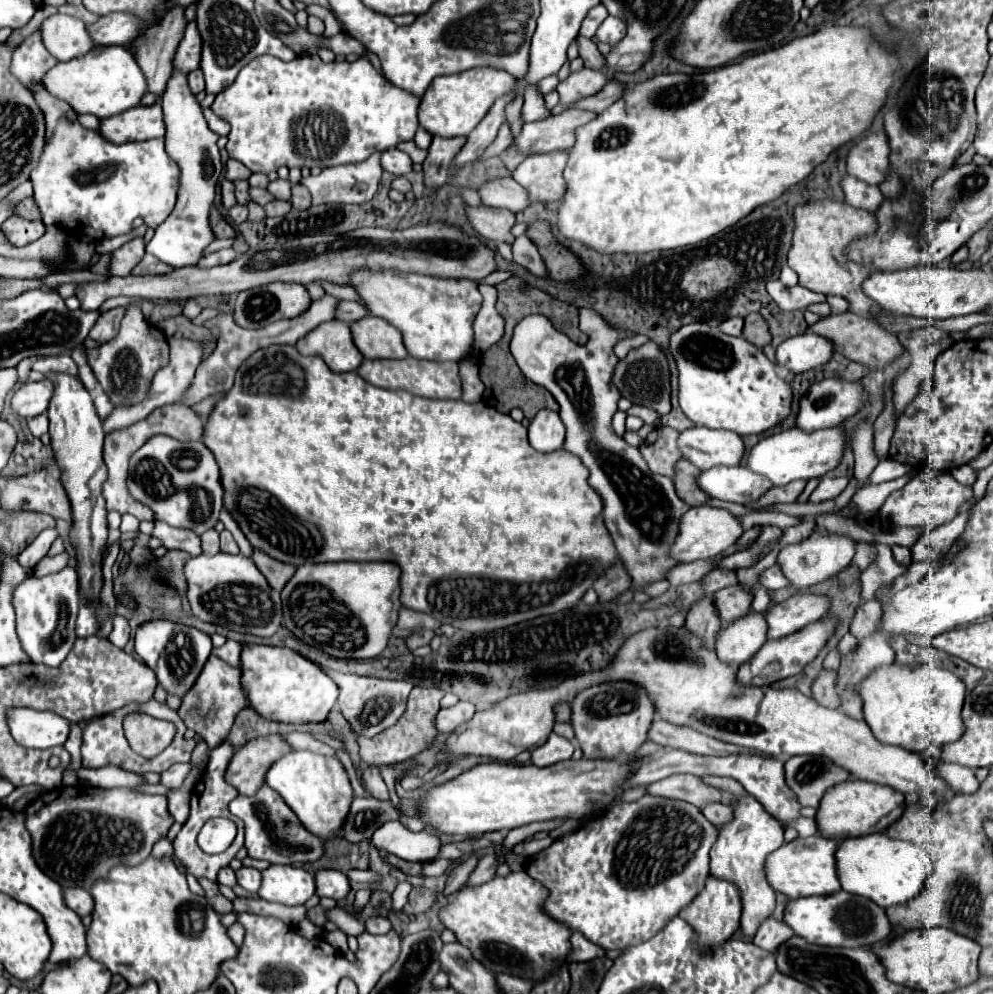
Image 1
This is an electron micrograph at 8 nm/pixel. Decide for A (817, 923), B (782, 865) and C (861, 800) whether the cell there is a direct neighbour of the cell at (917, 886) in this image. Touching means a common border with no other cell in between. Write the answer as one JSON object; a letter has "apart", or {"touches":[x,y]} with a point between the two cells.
{"A":{"touches":[866,898]},"B":{"touches":[837,866]},"C":{"touches":[862,836]}}

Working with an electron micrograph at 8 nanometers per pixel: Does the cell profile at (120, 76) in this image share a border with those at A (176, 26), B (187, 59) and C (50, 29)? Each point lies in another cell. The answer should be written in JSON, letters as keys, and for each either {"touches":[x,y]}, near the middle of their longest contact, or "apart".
{"A":{"touches":[141,69]},"B":"apart","C":{"touches":[79,56]}}

